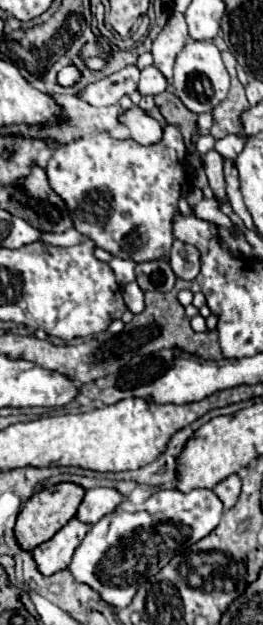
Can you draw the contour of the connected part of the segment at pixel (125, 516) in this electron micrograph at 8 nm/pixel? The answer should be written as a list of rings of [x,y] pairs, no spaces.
[[[163,489],[163,491],[153,493],[141,505],[133,505],[125,499],[109,515],[105,515],[105,519],[101,519],[87,531],[87,535],[75,549],[73,559],[67,569],[71,571],[77,583],[89,585],[93,591],[99,593],[99,597],[105,603],[113,605],[115,609],[127,607],[133,595],[137,593],[137,587],[145,583],[145,579],[153,577],[165,563],[169,563],[169,559],[173,559],[173,555],[181,553],[183,549],[191,547],[193,543],[209,535],[219,525],[221,515],[223,515],[223,503],[211,489],[193,489],[189,493],[181,493],[177,489],[171,489],[171,491]]]

